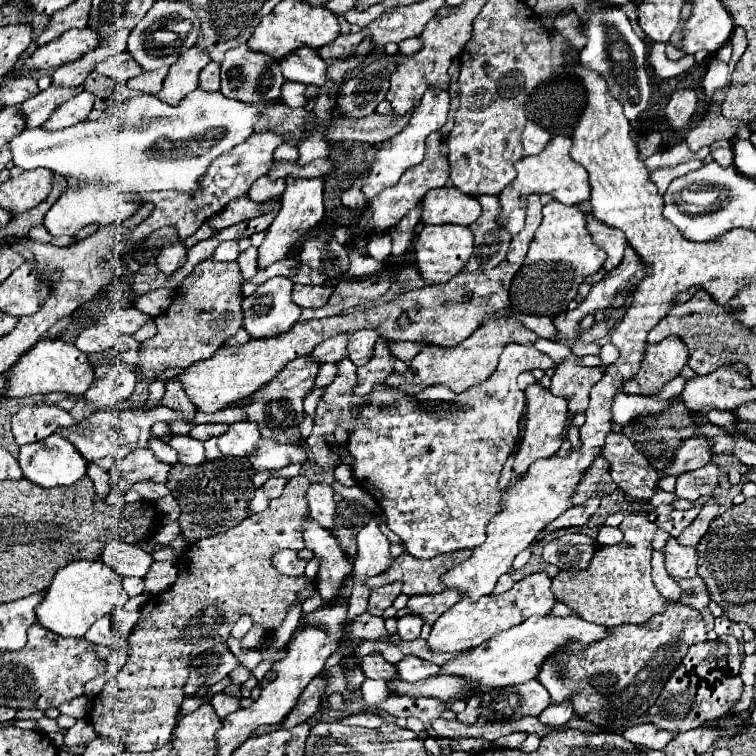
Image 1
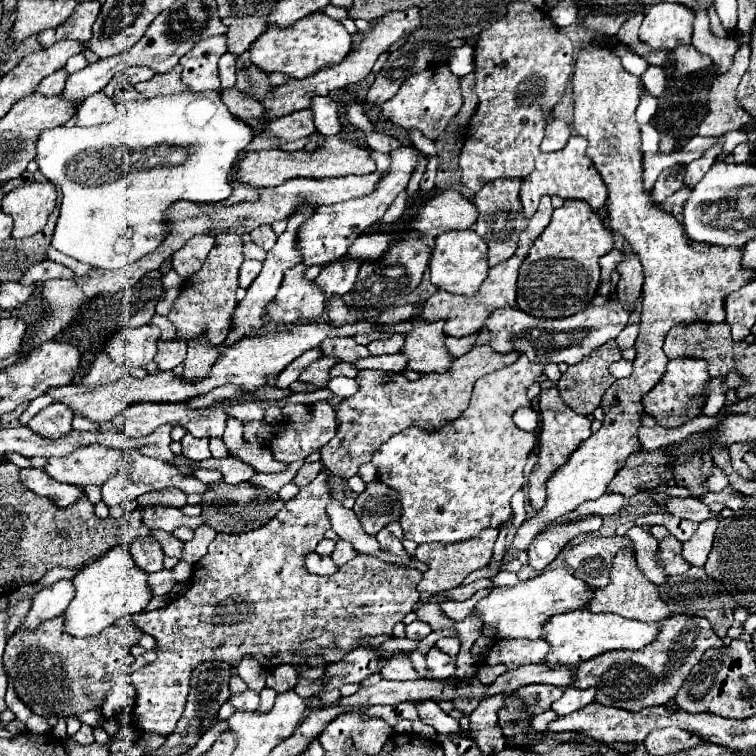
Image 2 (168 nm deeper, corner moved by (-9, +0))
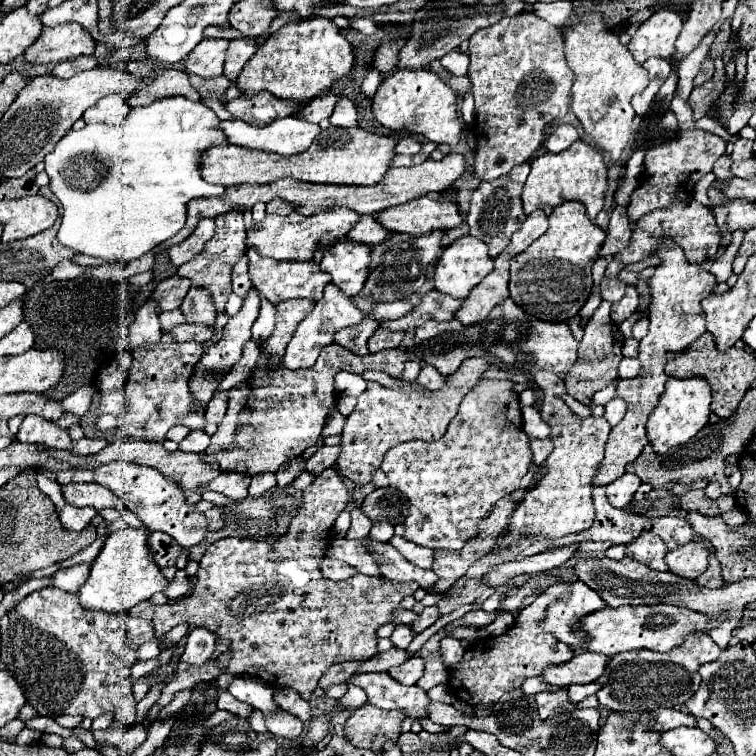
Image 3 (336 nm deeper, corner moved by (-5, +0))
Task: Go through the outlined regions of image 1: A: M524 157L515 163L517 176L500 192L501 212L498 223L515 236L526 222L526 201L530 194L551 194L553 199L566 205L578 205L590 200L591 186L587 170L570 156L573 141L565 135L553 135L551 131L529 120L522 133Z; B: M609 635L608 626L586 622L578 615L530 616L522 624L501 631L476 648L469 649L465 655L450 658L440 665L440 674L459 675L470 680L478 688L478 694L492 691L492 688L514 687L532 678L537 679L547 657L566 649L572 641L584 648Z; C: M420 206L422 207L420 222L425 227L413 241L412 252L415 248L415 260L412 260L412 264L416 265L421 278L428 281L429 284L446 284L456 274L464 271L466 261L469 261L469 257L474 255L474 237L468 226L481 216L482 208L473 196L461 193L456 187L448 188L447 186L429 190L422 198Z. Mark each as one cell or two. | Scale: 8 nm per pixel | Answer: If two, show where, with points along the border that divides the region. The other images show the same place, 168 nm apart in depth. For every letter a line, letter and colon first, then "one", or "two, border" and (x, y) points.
A: two, border (553, 135), (539, 153), (524, 157)
B: one
C: two, border (425, 225), (455, 223), (467, 226)

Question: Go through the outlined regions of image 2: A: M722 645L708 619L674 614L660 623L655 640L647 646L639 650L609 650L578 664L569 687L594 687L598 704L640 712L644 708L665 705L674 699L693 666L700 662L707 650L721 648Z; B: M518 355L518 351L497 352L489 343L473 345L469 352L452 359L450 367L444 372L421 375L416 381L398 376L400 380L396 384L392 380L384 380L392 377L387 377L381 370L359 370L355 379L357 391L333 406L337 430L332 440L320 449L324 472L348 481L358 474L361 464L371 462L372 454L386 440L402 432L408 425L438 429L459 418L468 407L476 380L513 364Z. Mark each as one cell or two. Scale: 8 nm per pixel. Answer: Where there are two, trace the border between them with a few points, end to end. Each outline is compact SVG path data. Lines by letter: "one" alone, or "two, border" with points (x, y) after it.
A: one
B: one

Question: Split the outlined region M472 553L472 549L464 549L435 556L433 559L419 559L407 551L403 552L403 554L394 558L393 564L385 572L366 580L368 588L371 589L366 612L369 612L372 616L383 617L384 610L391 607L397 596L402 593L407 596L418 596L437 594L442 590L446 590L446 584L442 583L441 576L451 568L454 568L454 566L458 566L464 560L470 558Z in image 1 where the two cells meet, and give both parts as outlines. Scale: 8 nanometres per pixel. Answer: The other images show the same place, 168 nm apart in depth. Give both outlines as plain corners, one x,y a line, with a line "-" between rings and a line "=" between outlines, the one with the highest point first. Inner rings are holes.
464,549
435,556
433,559
419,559
406,551
394,558
393,564
385,572
378,576
373,576
370,580
366,580
366,583
369,589
374,589
392,584
393,582
399,582
402,583
402,593
407,596
437,594
442,590
446,590
446,584
442,583
441,576
448,570
451,570
451,568
454,568
454,566
458,566
464,560
470,558
472,553
472,549
=
399,582
371,589
366,612
372,616
383,617
384,610
391,607
400,594
402,594
402,583

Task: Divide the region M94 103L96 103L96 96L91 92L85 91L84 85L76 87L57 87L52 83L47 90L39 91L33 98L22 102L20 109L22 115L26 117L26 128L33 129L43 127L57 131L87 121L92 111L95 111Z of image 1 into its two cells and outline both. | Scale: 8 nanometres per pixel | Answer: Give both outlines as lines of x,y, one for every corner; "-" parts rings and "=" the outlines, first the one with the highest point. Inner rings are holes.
52,83
47,90
39,91
33,98
22,102
20,109
26,117
26,128
33,129
43,127
51,114
80,92
83,92
84,85
76,87
57,87
=
83,89
83,92
61,104
43,124
43,128
57,131
87,121
92,111
95,111
94,103
96,103
96,96

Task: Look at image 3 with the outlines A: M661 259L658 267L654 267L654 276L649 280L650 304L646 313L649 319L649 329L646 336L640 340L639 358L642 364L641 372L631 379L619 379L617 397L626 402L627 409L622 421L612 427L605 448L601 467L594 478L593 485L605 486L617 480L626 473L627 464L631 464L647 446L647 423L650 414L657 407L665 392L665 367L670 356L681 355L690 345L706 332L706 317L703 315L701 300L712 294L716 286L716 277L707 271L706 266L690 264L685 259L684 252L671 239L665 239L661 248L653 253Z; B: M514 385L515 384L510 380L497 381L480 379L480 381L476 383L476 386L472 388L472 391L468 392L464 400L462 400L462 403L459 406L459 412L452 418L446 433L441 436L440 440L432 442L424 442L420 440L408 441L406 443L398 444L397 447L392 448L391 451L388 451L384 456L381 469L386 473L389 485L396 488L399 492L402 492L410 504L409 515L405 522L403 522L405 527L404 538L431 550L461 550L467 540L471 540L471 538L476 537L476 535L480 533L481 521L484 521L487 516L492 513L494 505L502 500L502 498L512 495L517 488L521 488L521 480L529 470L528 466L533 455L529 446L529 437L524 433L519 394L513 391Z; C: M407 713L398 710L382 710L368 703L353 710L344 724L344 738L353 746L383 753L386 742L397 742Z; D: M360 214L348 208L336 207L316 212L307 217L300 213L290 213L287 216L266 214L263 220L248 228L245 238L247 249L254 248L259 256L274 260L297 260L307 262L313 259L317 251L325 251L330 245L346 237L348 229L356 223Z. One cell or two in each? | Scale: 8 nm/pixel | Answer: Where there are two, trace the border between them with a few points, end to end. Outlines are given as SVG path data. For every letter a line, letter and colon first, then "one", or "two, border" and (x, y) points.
A: one
B: one
C: one
D: one

